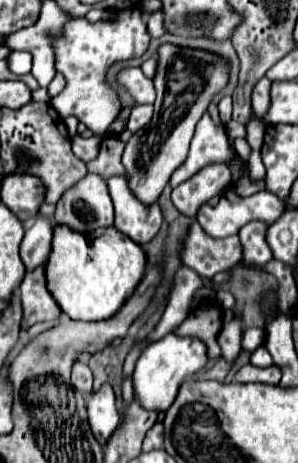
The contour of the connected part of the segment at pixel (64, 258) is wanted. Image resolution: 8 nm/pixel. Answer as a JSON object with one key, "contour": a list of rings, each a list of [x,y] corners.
{"contour":[[[57,226],[53,234],[53,252],[47,260],[49,292],[71,320],[101,322],[113,318],[123,302],[137,290],[145,276],[145,266],[147,256],[143,248],[113,226],[89,234]]]}

